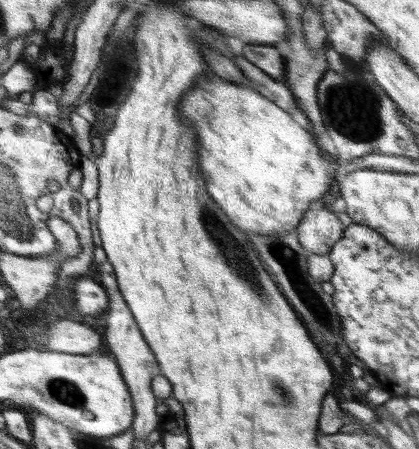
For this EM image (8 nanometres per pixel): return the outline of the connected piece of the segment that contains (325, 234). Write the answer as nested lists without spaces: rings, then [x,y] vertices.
[[[327,201],[310,208],[297,227],[298,240],[309,253],[328,255],[343,237],[344,226],[329,208]]]

